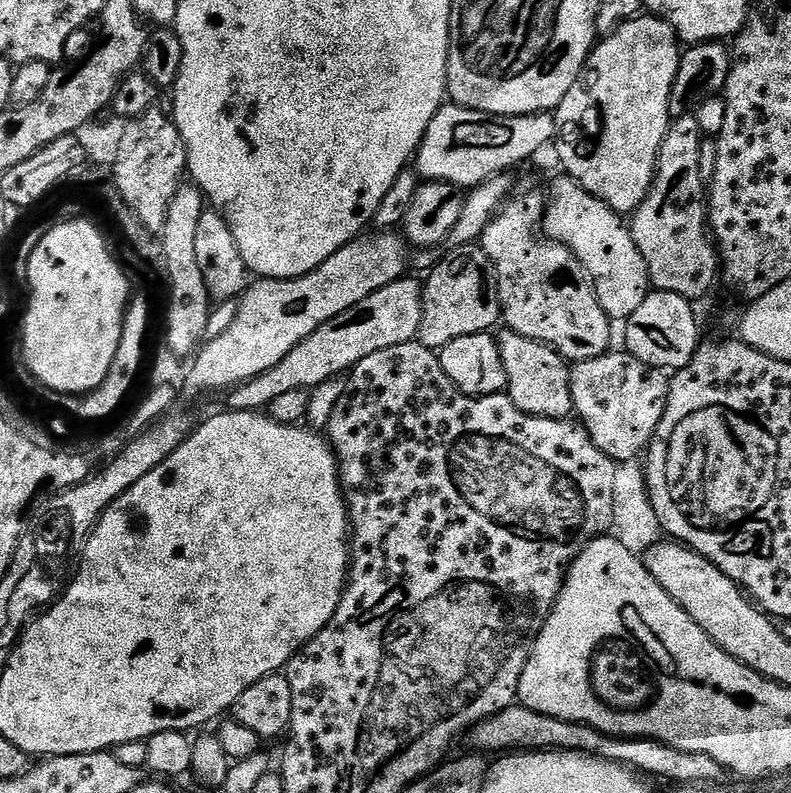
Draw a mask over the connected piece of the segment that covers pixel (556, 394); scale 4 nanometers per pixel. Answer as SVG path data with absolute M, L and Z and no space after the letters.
M501 331L498 336L498 350L506 366L506 395L512 399L514 406L531 416L541 416L547 420L568 420L573 415L572 395L570 394L570 364L559 356L548 344L532 338L522 338L517 332Z

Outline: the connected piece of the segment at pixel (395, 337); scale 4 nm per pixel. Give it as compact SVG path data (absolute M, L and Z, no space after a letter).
M401 278L382 286L370 298L362 298L358 306L350 306L338 318L330 318L310 338L298 342L278 366L258 374L258 378L247 380L227 393L227 407L233 412L254 412L267 410L274 398L287 394L289 390L311 390L328 379L343 377L351 373L362 358L378 354L378 350L390 350L390 346L402 346L417 339L420 334L422 310L424 309L424 289L421 281Z

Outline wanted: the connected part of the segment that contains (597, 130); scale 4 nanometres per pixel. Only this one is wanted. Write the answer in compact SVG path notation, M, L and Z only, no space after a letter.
M641 14L615 28L593 47L580 77L570 86L570 94L555 108L556 139L554 149L565 173L577 180L594 198L606 202L615 212L631 214L644 200L656 177L660 147L673 119L672 87L678 74L682 44L665 20Z

